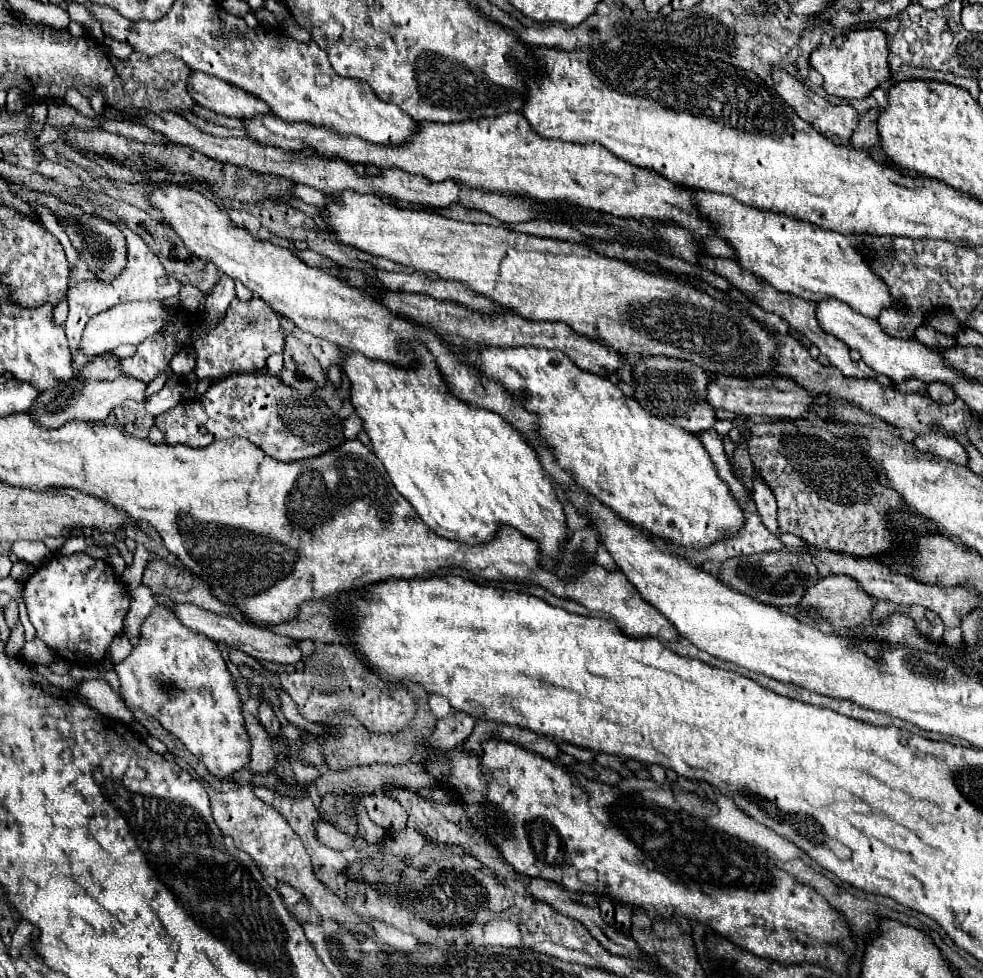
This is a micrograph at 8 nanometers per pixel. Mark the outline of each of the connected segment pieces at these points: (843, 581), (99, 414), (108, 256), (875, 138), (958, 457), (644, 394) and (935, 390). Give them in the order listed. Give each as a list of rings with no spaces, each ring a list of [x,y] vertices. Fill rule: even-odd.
[[[827,575],[825,579],[817,581],[811,589],[807,589],[807,595],[797,605],[799,613],[815,611],[815,623],[829,625],[833,631],[841,629],[853,629],[857,625],[865,625],[871,617],[875,601],[867,597],[865,591],[859,591],[859,585],[853,579],[847,579],[845,575]]]
[[[103,353],[87,361],[75,375],[75,379],[69,379],[67,383],[59,383],[59,387],[43,391],[31,413],[35,415],[35,419],[39,419],[39,423],[43,423],[43,427],[61,427],[67,421],[87,421],[87,423],[105,421],[107,415],[125,399],[143,401],[145,391],[147,385],[143,381],[133,379],[121,371],[119,357]]]
[[[9,181],[9,191],[17,197],[21,197],[23,201],[39,201],[39,205],[45,205],[47,209],[51,209],[59,223],[63,225],[63,231],[67,233],[71,245],[79,251],[81,257],[85,257],[87,261],[87,267],[89,271],[99,279],[99,281],[105,281],[105,283],[111,283],[115,277],[119,277],[127,265],[127,243],[125,243],[125,235],[119,227],[117,221],[111,221],[103,215],[97,215],[93,211],[93,207],[89,203],[81,203],[81,205],[75,205],[75,203],[63,203],[59,201],[57,197],[53,195],[43,195],[39,191],[31,191],[27,189],[25,185],[13,185]]]
[[[873,107],[859,119],[859,127],[855,129],[855,133],[851,137],[855,149],[867,149],[867,147],[879,143],[879,131],[877,131],[879,113],[881,113],[879,107]]]
[[[919,435],[913,443],[915,447],[919,447],[919,451],[933,451],[933,455],[939,455],[941,459],[947,459],[957,465],[967,465],[967,451],[955,437]]]
[[[655,355],[655,357],[637,357],[633,363],[635,399],[641,403],[641,407],[653,413],[655,417],[663,419],[665,423],[679,425],[693,435],[713,429],[717,421],[715,409],[705,401],[707,385],[709,385],[709,371],[691,361]]]
[[[929,383],[927,391],[935,403],[951,403],[955,399],[955,393],[951,393],[951,387],[945,383]]]

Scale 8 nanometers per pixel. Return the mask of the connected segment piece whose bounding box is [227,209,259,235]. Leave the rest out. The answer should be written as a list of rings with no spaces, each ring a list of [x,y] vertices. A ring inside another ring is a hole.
[[[227,209],[227,213],[235,219],[235,223],[239,223],[241,227],[245,227],[247,231],[251,231],[253,235],[259,233],[259,219],[249,213],[249,211],[243,211],[243,209]]]

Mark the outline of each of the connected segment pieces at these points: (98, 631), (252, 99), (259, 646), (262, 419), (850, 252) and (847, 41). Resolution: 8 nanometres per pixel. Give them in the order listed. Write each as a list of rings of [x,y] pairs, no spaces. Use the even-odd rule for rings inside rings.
[[[83,551],[71,555],[53,555],[47,565],[39,567],[25,583],[25,605],[37,637],[69,663],[93,663],[105,659],[111,641],[123,631],[123,619],[129,611],[129,601],[129,591],[123,581],[115,577],[111,565],[101,559],[93,559]]]
[[[201,71],[191,73],[189,91],[201,107],[211,109],[219,115],[251,119],[255,115],[271,113],[271,109],[267,107],[267,103],[263,103],[263,99],[257,99],[255,95],[247,93],[245,89],[229,85],[217,77],[203,75]]]
[[[175,605],[173,607],[175,615],[179,615],[179,621],[185,625],[185,627],[191,627],[193,631],[199,631],[215,641],[221,641],[225,645],[233,645],[257,659],[263,659],[263,661],[273,661],[273,663],[289,663],[289,665],[295,665],[297,661],[301,661],[301,647],[295,639],[289,639],[285,635],[275,635],[273,631],[265,631],[265,627],[253,627],[251,623],[239,623],[235,621],[231,615],[215,615],[211,611],[203,611],[201,607],[195,607],[195,605]]]
[[[239,373],[215,381],[203,395],[189,405],[177,405],[175,409],[155,417],[155,425],[165,433],[167,445],[191,445],[207,447],[217,439],[245,437],[267,455],[279,461],[297,461],[319,457],[345,443],[341,419],[327,407],[317,395],[299,395],[281,379],[267,373]],[[199,425],[207,427],[207,433],[199,433]]]
[[[693,191],[693,195],[701,215],[719,227],[721,239],[727,239],[735,247],[737,263],[777,291],[811,301],[839,299],[871,319],[877,319],[889,307],[905,309],[905,303],[893,297],[885,281],[871,269],[869,259],[851,247],[847,235],[783,213],[743,205],[727,195],[703,191]]]
[[[863,29],[833,39],[829,47],[825,45],[817,47],[811,55],[811,67],[825,77],[823,87],[829,95],[841,99],[865,99],[875,87],[891,79],[887,55],[889,55],[887,35],[881,29]]]

